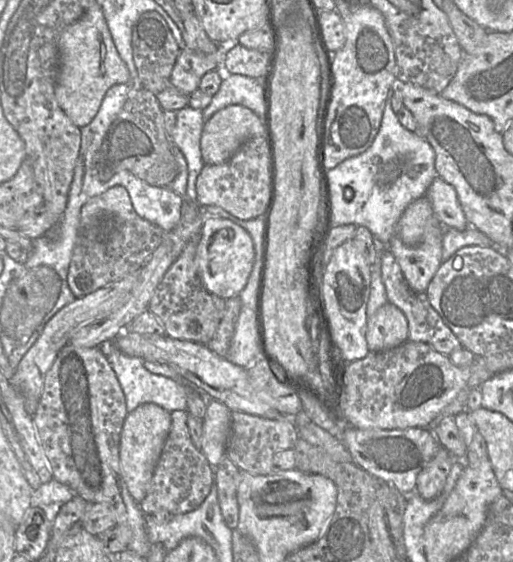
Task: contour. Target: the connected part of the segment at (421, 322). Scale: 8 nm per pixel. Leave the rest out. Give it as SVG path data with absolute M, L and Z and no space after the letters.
M385 251L379 253L379 256L380 260L384 256L381 264L381 276L386 290L387 301L397 306L405 314L409 328L408 341L427 343L437 352L447 356L454 351L464 349L455 334L431 306L425 294L418 294L410 288L393 254Z

